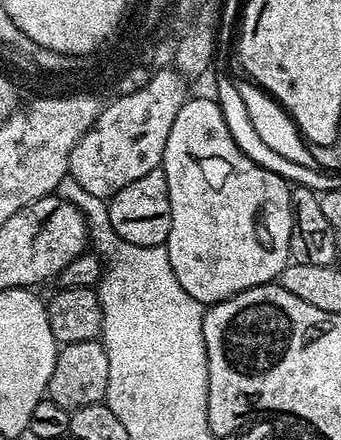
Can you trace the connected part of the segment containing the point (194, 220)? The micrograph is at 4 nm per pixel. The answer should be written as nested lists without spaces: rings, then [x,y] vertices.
[[[192,97],[178,109],[178,115],[175,117],[169,137],[166,139],[162,169],[166,173],[166,185],[170,189],[170,213],[172,214],[172,224],[166,244],[168,256],[170,257],[170,265],[174,269],[174,277],[178,277],[182,289],[186,289],[186,293],[190,293],[190,297],[194,297],[202,305],[211,305],[221,303],[222,300],[242,293],[251,287],[279,280],[281,273],[284,272],[285,267],[290,262],[292,187],[288,180],[283,179],[278,173],[258,165],[250,157],[246,157],[246,153],[242,153],[242,149],[238,149],[234,137],[230,137],[230,129],[226,129],[226,117],[222,117],[222,109],[215,98],[194,99]]]

